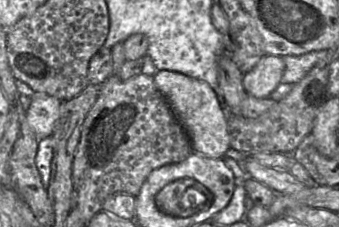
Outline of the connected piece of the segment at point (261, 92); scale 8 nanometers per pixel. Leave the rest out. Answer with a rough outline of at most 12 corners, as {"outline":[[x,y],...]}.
{"outline":[[265,55],[242,82],[247,95],[267,98],[281,83],[283,57]]}

